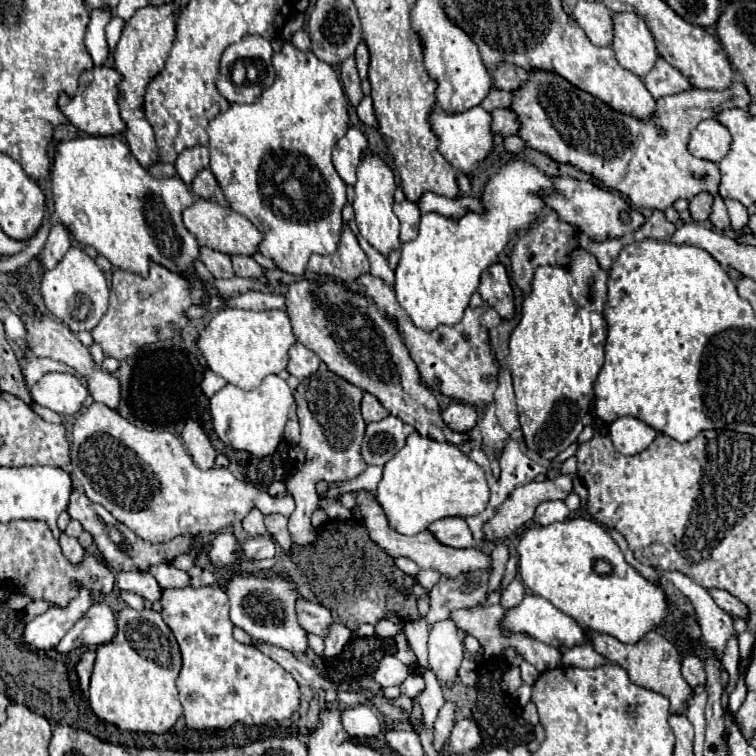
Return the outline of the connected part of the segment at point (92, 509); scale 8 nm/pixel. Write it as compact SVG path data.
M74 490L72 498L70 498L70 506L68 506L68 514L74 520L80 520L84 530L88 530L100 550L100 556L104 558L104 562L114 570L114 572L128 572L128 570L146 570L150 566L156 564L170 564L176 556L184 554L190 550L192 546L192 536L176 536L174 540L170 540L168 544L150 544L146 540L142 540L140 536L136 536L130 528L126 528L122 522L118 522L106 508L102 508L100 504L94 504L86 498L84 492Z

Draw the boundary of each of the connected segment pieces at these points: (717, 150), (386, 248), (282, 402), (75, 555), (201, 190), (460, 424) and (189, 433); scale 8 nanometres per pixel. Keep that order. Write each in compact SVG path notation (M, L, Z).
M714 118L702 120L690 132L688 150L696 158L710 160L710 162L720 162L724 158L724 154L728 154L728 150L730 150L730 134Z
M366 150L360 164L358 164L358 182L354 186L356 190L356 198L352 202L354 212L356 212L356 224L360 234L376 248L380 250L384 256L388 256L394 248L400 248L400 222L396 218L396 214L392 212L392 204L394 204L394 190L396 190L396 182L394 182L394 172L392 168L372 150Z
M266 376L254 390L242 390L238 386L226 384L218 394L210 398L210 412L218 438L224 444L246 450L254 456L268 456L278 448L292 406L292 390L280 376Z
M62 532L62 534L60 534L60 538L58 538L58 542L60 542L60 548L62 548L64 556L66 556L72 564L80 562L80 558L84 556L84 548L78 544L78 540L76 540L76 538L66 536L66 534Z
M200 170L198 176L194 178L192 182L192 192L198 196L198 198L204 198L204 200L210 200L210 202L216 202L220 206L228 206L214 174L210 170Z
M456 402L456 404L450 404L450 406L442 412L442 418L444 418L444 422L446 422L454 432L468 434L468 432L472 432L472 428L476 426L478 414L476 414L474 406Z
M196 420L186 422L186 426L182 430L182 440L184 440L184 444L198 468L212 468L214 466L216 450L212 448L208 436L204 434L202 426Z

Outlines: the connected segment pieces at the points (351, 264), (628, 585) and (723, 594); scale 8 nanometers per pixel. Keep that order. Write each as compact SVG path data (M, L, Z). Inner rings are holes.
M344 224L338 248L330 256L312 256L308 262L308 270L314 274L328 274L344 282L352 282L358 276L366 274L370 268L364 250L360 248L356 236Z
M570 518L550 526L530 528L520 538L516 552L520 560L518 572L524 584L594 632L634 644L670 612L664 588L642 578L628 566L612 536L590 518Z
M708 590L710 592L710 596L714 598L714 602L724 610L724 612L728 612L728 614L732 614L732 616L740 616L740 618L748 618L748 608L738 600L738 598L734 598L732 594L728 594L726 590Z

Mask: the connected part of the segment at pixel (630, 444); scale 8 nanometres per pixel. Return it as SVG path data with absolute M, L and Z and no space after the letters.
M632 416L618 418L610 424L610 440L620 454L638 454L648 448L656 436L658 432L654 428Z

